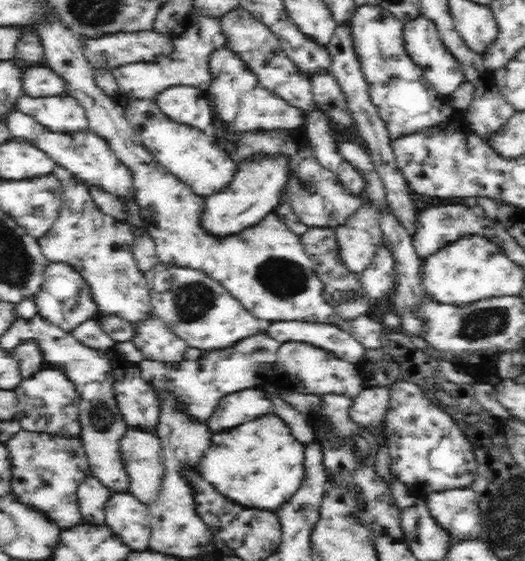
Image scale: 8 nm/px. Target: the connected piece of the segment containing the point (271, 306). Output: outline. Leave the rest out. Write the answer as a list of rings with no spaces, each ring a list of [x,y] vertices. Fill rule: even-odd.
[[[50,19],[42,25],[34,25],[33,29],[44,46],[43,64],[50,68],[63,81],[68,95],[74,96],[81,107],[85,108],[89,122],[89,130],[103,139],[108,140],[110,148],[117,153],[117,157],[133,169],[134,197],[136,204],[143,207],[146,213],[142,213],[142,220],[151,229],[152,238],[156,245],[156,253],[160,262],[176,267],[198,268],[206,272],[211,278],[218,280],[254,317],[268,319],[268,321],[306,321],[327,323],[335,325],[342,331],[349,332],[352,329],[350,319],[340,318],[334,307],[327,303],[322,296],[325,291],[322,280],[313,270],[312,258],[306,253],[301,237],[290,231],[287,225],[282,225],[278,214],[274,211],[266,214],[257,224],[240,234],[228,238],[214,238],[208,236],[202,226],[199,225],[199,215],[205,206],[205,198],[196,195],[190,187],[176,176],[171,175],[162,165],[157,163],[154,155],[141,142],[140,135],[134,130],[128,119],[128,111],[124,102],[112,101],[94,81],[94,66],[88,60],[84,47],[85,39],[78,33],[70,31],[57,19]]]

